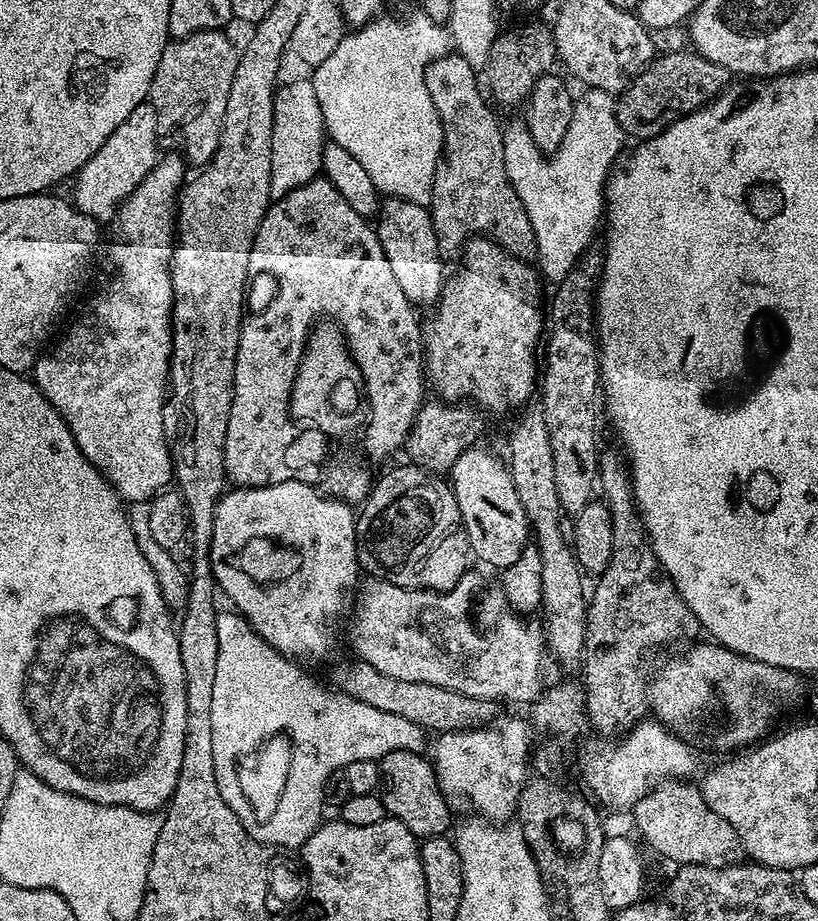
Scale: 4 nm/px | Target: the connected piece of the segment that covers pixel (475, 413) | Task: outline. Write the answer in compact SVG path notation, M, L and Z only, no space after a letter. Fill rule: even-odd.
M439 398L429 399L421 404L406 441L407 459L411 463L426 469L427 472L448 474L461 454L479 441L476 439L484 432L485 413L479 407L463 408L460 404L463 403L445 402Z

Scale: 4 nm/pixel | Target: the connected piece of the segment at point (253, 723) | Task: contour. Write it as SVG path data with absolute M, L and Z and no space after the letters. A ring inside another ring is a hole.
M247 628L244 632L244 658L242 656L240 658L226 658L224 666L218 666L220 672L220 678L218 678L218 702L213 700L210 702L210 730L214 734L214 778L217 779L219 794L225 799L226 806L229 806L230 810L234 810L234 814L238 814L238 818L244 822L248 833L265 846L270 846L270 843L274 842L276 844L285 844L288 848L299 849L301 847L302 841L312 833L313 828L317 827L318 821L321 819L321 817L319 818L320 806L322 807L325 803L324 787L334 772L343 770L350 762L358 762L359 760L375 760L379 762L386 754L390 754L394 750L420 752L424 744L425 733L414 722L410 722L398 714L386 714L386 710L374 710L374 706L366 706L366 702L358 702L354 698L335 690L329 690L327 687L324 689L322 685L315 684L299 667L303 668L295 659L289 659L280 653L278 649L272 648L258 633L255 632L254 635L250 636ZM277 746L282 746L282 751L288 755L289 761L287 772L284 772L283 789L279 792L279 801L275 808L268 812L265 817L259 817L254 814L253 807L250 806L251 797L244 791L243 771L252 762L259 761L260 756L265 756L265 754L275 751Z

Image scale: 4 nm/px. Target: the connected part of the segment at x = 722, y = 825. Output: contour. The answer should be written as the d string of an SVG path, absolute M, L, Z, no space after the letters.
M680 778L663 780L660 784L649 787L644 797L631 809L630 815L636 819L636 828L640 831L639 839L649 844L660 856L673 860L673 865L697 864L711 868L725 868L739 864L746 853L740 836L722 818L708 808L699 787Z

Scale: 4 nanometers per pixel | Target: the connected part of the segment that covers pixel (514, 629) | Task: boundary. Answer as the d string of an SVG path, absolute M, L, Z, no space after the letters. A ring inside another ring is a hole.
M475 570L465 572L449 592L394 586L387 578L365 579L359 585L359 592L360 597L357 595L354 600L348 636L352 639L355 655L374 666L374 670L382 670L382 674L390 674L390 678L398 678L401 682L426 682L463 696L493 702L513 700L516 704L527 705L545 691L546 637L543 627L522 618L521 613L508 603L499 583L492 581L491 584Z

